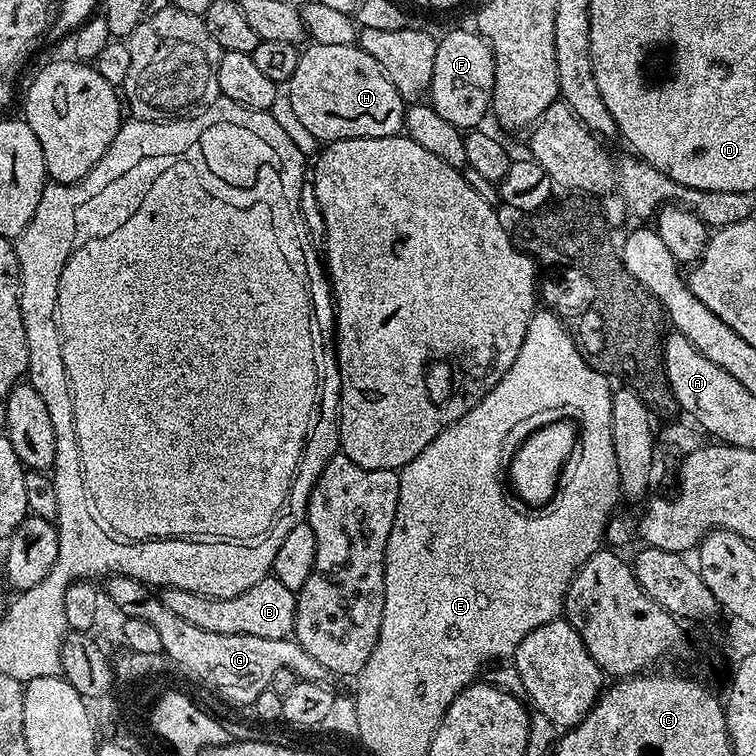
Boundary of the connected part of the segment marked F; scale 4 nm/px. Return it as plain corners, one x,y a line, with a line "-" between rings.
456,28
439,37
434,54
434,78
430,89
430,103
450,126
461,130
481,127
484,115
489,115
494,94
494,58
492,45
475,30

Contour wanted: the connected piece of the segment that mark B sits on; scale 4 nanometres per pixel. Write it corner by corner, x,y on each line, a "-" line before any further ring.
271,574
234,598
211,600
202,594
190,594
190,590
177,588
163,589
159,598
162,606
167,606
176,617
214,634
250,634
254,638
287,640
296,626
296,593
286,590
286,586

